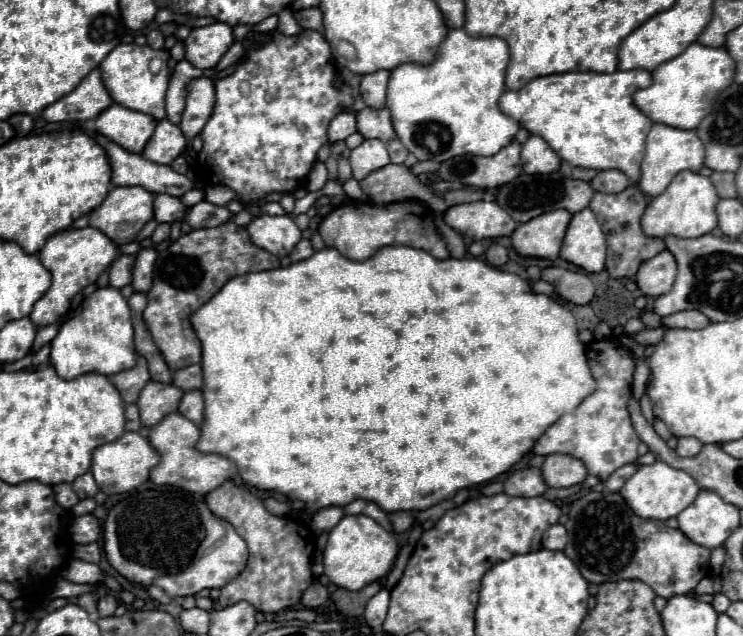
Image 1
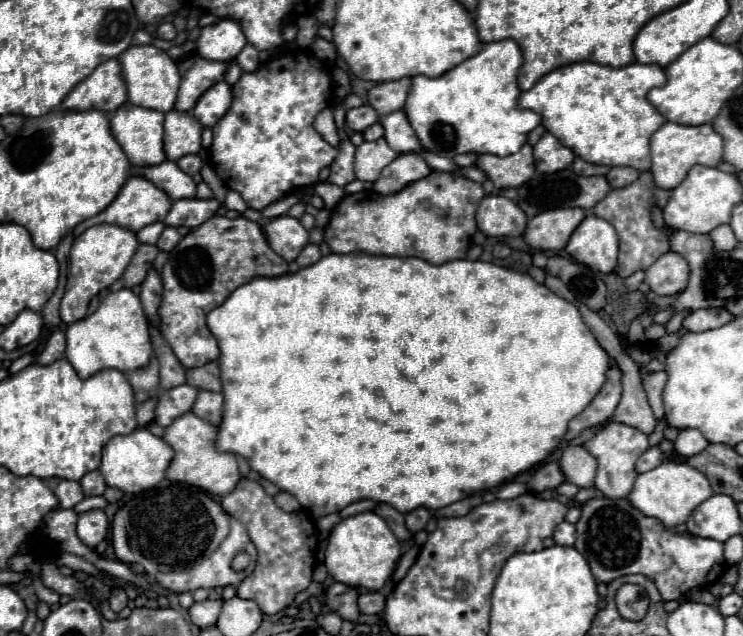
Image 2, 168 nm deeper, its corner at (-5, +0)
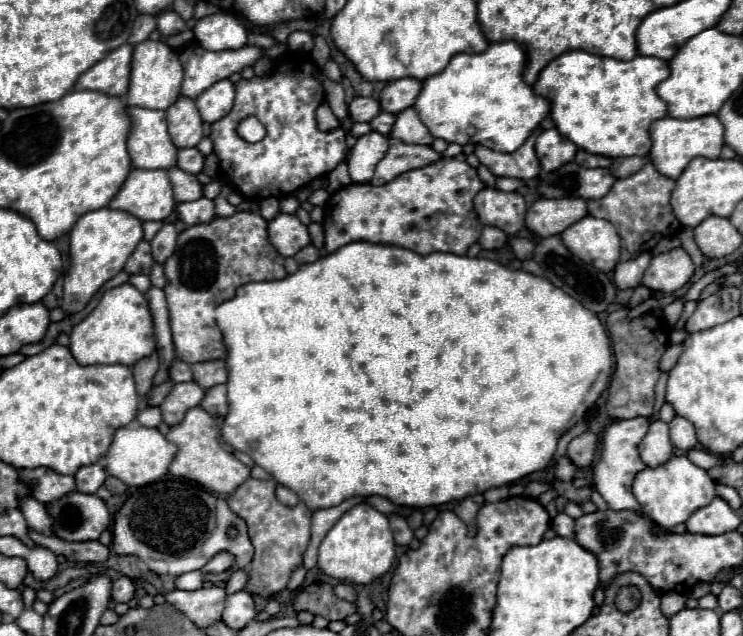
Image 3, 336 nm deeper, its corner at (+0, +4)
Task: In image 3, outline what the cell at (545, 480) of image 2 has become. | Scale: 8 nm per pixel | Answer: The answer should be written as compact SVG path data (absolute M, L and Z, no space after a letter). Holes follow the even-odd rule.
M562 456L556 464L554 464L554 474L558 480L572 480L576 474L576 466L570 462L570 458Z

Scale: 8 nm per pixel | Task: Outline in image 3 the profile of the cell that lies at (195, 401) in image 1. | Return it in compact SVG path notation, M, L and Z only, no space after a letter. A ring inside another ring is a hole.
M218 384L218 386L212 386L202 404L200 404L204 410L208 410L212 416L226 416L228 412L228 400L226 400L226 384Z

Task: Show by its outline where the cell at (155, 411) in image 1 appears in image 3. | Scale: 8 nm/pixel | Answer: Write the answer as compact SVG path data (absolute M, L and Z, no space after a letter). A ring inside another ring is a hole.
M182 382L182 384L176 384L174 390L164 398L164 402L160 404L162 408L162 416L164 416L164 422L168 426L176 426L184 420L184 414L198 406L204 398L204 390L196 384L196 382Z

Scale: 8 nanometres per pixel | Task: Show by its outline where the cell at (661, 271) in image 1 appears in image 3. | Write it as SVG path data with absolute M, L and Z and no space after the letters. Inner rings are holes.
M674 248L652 258L644 272L642 284L654 292L670 294L682 288L694 274L692 258L684 248Z

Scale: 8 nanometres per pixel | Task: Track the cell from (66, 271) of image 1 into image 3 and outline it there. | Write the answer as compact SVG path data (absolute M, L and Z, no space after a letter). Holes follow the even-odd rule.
M100 208L92 210L78 218L74 228L70 230L70 268L64 276L64 298L62 310L66 314L80 312L90 298L100 290L104 282L114 278L126 264L128 256L136 248L136 244L144 238L142 220L124 210Z

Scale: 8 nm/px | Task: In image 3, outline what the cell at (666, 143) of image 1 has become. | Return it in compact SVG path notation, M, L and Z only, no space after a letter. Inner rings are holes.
M714 114L700 116L700 118L688 118L688 120L680 120L680 118L672 118L672 116L660 118L650 128L650 134L652 134L650 160L658 168L660 174L676 180L676 178L680 178L680 174L684 172L684 168L688 166L688 162L692 158L698 158L698 156L718 158L720 156L720 150L724 146L722 132L724 132L722 122Z

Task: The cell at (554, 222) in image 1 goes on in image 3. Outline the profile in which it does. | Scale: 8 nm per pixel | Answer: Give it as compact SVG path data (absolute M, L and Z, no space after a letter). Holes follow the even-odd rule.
M540 198L528 208L526 226L538 236L554 236L586 214L584 198Z

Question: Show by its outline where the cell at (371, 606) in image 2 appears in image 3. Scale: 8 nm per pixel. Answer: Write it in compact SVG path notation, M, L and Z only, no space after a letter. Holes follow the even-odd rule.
M340 582L340 584L334 586L334 594L336 594L338 598L348 600L348 602L354 602L354 600L356 600L356 590L354 590L350 584L344 584L344 582Z

